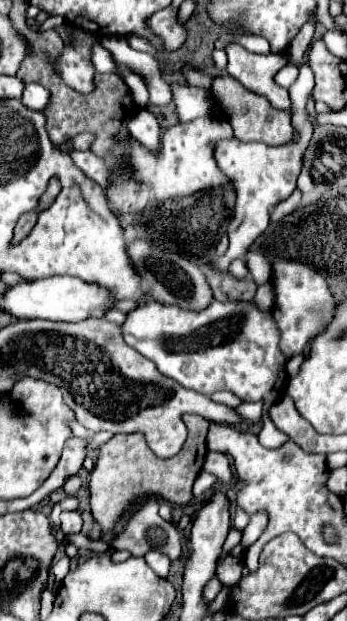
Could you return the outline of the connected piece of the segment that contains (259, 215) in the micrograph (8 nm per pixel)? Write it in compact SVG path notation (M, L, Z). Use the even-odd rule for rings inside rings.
M303 63L299 69L299 77L295 83L289 87L289 96L292 103L291 127L293 127L293 141L281 147L269 147L263 143L241 143L237 139L223 139L215 143L215 161L219 163L219 169L229 177L233 189L235 189L235 209L233 209L233 219L229 223L229 247L223 255L211 261L215 269L221 273L227 271L229 263L237 257L245 257L245 251L249 245L267 229L269 225L269 213L271 209L287 199L295 187L297 187L297 177L299 169L303 169L303 153L307 149L307 141L311 141L313 125L307 115L307 97L313 89L313 73Z

